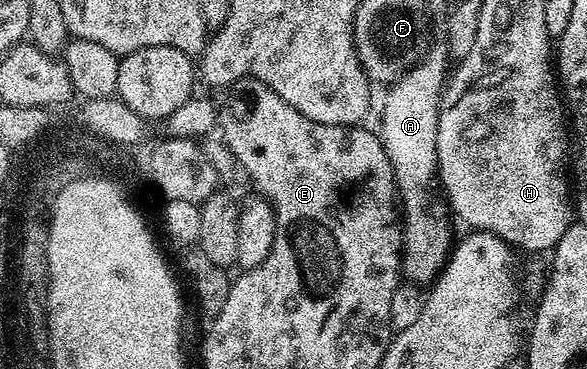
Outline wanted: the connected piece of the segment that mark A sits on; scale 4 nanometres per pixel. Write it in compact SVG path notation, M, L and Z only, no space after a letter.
M435 44L420 58L416 66L406 74L401 74L396 82L386 87L387 95L383 98L383 130L381 137L383 147L391 161L391 171L395 174L395 188L401 203L401 225L403 228L403 253L401 255L401 274L411 282L434 283L440 270L447 265L447 259L453 249L451 226L435 211L431 203L431 182L436 181L439 165L437 164L437 120L439 119L439 102L443 98L445 79L448 77L447 47Z

